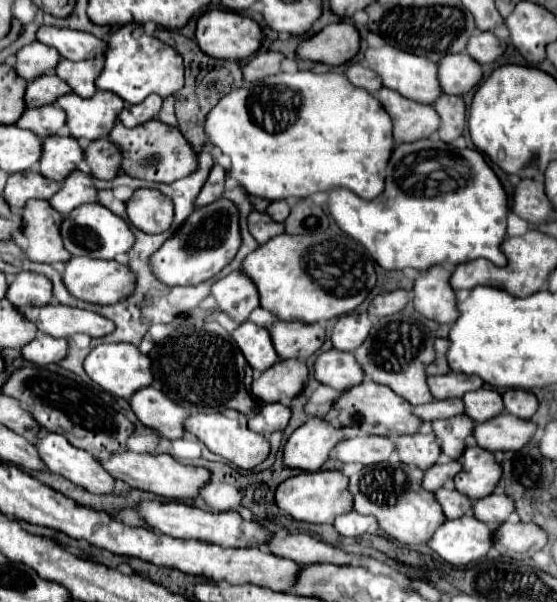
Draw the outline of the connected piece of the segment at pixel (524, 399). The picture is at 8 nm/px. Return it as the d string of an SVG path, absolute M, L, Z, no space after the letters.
M509 389L503 393L505 411L519 417L519 419L531 419L537 411L537 397L523 389Z

